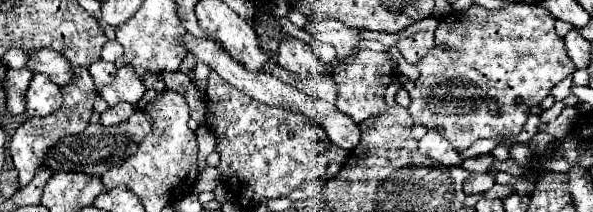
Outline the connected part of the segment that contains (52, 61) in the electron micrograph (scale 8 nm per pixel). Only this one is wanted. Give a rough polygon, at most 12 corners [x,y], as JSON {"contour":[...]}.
{"contour":[[33,50],[29,70],[57,86],[71,82],[71,64],[57,50]]}

